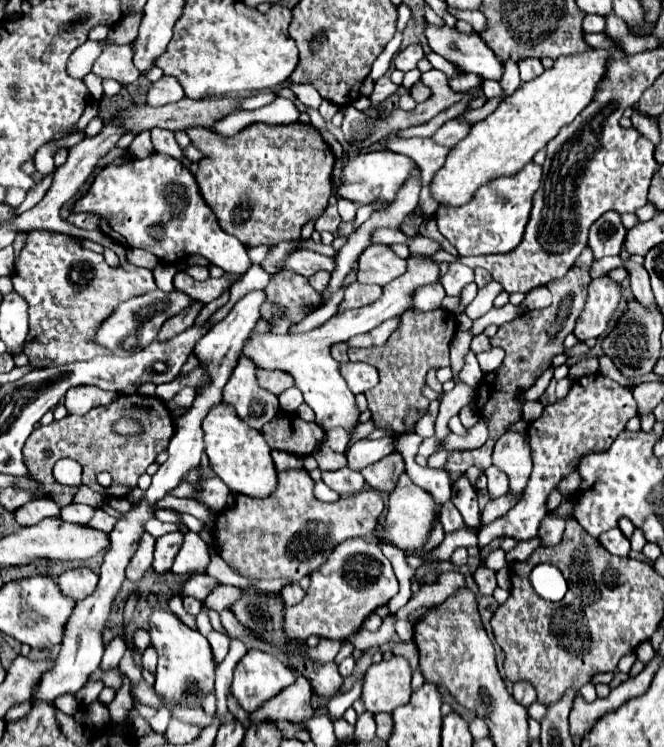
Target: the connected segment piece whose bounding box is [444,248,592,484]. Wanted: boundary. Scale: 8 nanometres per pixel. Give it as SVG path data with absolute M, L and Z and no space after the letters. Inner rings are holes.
M586 248L576 264L568 270L568 274L560 280L552 280L548 290L554 294L554 302L542 310L528 310L522 316L514 318L508 324L502 324L496 336L490 338L492 346L500 346L506 350L506 358L498 370L484 374L482 382L486 386L478 386L476 408L482 418L488 420L488 442L472 452L452 452L444 464L444 470L452 474L452 484L466 472L466 468L488 468L492 464L492 450L496 440L522 418L522 394L538 380L538 376L552 366L552 358L562 354L564 338L574 330L576 318L580 316L584 302L586 302L586 288L590 284L590 264L592 264L592 250Z

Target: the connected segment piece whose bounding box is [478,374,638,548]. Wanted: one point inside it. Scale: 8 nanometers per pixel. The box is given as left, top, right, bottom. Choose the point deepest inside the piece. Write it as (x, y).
(596, 410)

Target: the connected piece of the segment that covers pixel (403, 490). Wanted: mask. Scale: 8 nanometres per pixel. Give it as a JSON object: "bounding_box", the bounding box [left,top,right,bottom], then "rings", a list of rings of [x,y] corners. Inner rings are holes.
{"bounding_box":[380,474,434,550],"rings":[[[400,474],[396,488],[392,490],[392,496],[388,498],[388,514],[386,514],[386,524],[380,528],[380,538],[400,550],[412,550],[418,548],[426,542],[426,536],[430,534],[434,522],[434,500],[428,492],[412,484],[408,474]]]}

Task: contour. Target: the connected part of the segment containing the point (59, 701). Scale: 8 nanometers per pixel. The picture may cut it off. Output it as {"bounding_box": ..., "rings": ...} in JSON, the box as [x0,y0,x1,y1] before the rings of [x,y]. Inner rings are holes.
{"bounding_box":[54,694,78,716],"rings":[[[64,694],[64,696],[56,698],[54,706],[56,706],[60,712],[64,712],[66,716],[74,716],[74,714],[78,712],[78,702],[74,700],[72,694]]]}

